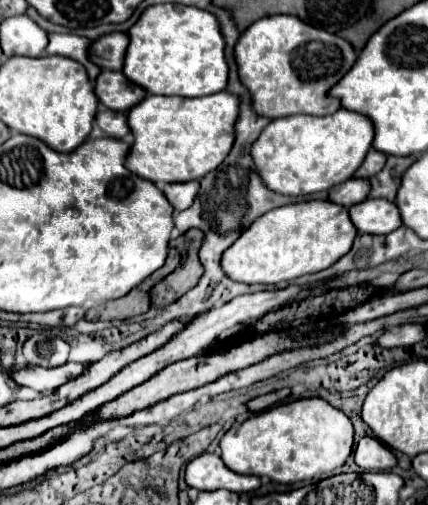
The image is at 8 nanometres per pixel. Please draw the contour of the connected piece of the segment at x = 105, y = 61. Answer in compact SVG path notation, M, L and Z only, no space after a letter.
M108 33L102 35L92 43L90 61L96 63L100 69L120 71L124 65L124 53L128 47L128 35L126 33Z

